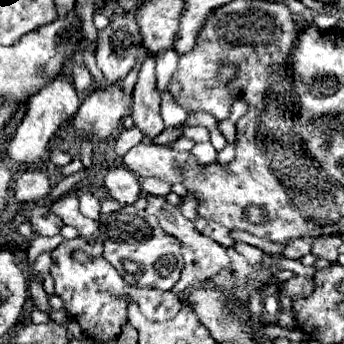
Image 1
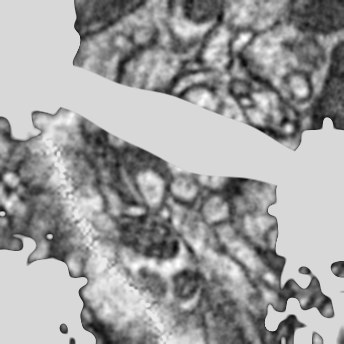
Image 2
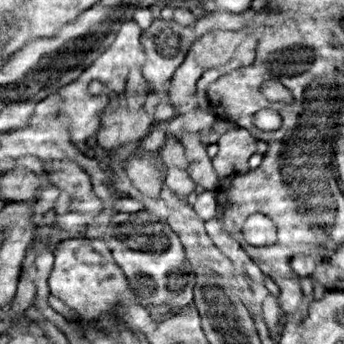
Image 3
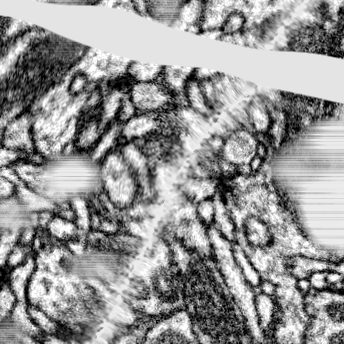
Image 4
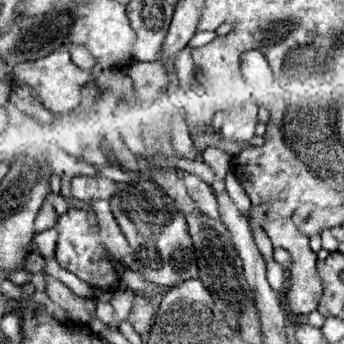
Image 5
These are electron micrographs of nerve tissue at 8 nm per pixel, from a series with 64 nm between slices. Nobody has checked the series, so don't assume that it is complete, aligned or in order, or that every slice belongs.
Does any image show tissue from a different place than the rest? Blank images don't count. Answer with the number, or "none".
none

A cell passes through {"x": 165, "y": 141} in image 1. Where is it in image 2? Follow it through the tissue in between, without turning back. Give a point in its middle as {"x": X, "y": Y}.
{"x": 240, "y": 88}

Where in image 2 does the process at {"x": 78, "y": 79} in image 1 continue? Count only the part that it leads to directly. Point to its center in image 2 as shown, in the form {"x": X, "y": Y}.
{"x": 144, "y": 39}

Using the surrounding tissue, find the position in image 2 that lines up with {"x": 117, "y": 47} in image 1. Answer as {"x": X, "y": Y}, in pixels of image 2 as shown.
{"x": 192, "y": 13}

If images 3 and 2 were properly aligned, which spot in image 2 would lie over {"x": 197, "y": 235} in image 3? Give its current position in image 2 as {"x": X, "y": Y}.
{"x": 205, "y": 237}

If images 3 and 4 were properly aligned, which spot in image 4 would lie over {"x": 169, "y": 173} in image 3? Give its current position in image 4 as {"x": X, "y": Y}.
{"x": 156, "y": 174}

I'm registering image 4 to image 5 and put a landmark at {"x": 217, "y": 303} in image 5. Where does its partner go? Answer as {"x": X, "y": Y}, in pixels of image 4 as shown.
{"x": 204, "y": 333}

